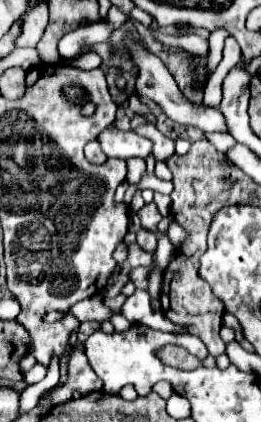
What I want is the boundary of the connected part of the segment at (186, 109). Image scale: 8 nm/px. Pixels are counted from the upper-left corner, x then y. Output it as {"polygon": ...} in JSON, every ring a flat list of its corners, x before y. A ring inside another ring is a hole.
{"polygon":[[127,39,125,41,125,47,131,51,131,59,135,61,137,65,137,95,139,97,149,97,153,99,161,109,163,113,175,121,175,123,181,123,181,125,191,125,191,127,197,127,201,131,219,131,219,133,229,133,229,127,225,123,225,117,223,113,219,111,219,107,207,107,203,103,193,103,189,101,177,87,175,79,171,77,171,73,167,71,167,67,161,63,159,57,151,55,149,51,145,51,141,45,137,45,135,41]]}

